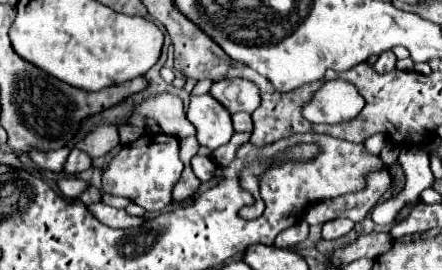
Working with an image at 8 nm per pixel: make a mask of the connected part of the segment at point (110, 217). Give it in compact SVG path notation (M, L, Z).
M95 203L89 207L93 211L93 215L103 221L105 225L113 227L113 229L131 229L131 227L141 227L145 225L145 217L131 217L125 213L125 209L113 209L105 203Z

